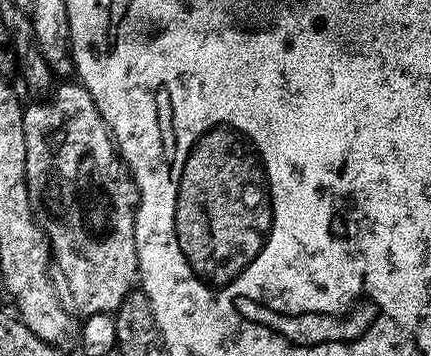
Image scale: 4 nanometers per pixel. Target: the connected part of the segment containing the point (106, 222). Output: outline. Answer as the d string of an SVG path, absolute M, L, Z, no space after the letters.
M80 81L62 82L65 83L61 87L58 85L48 100L34 101L34 106L26 105L23 110L25 183L29 207L33 209L33 220L37 227L49 240L52 261L65 277L69 298L77 305L76 313L81 316L113 314L121 307L139 278L133 219L138 199L137 186L121 161L109 126L103 120L95 100L91 100Z

